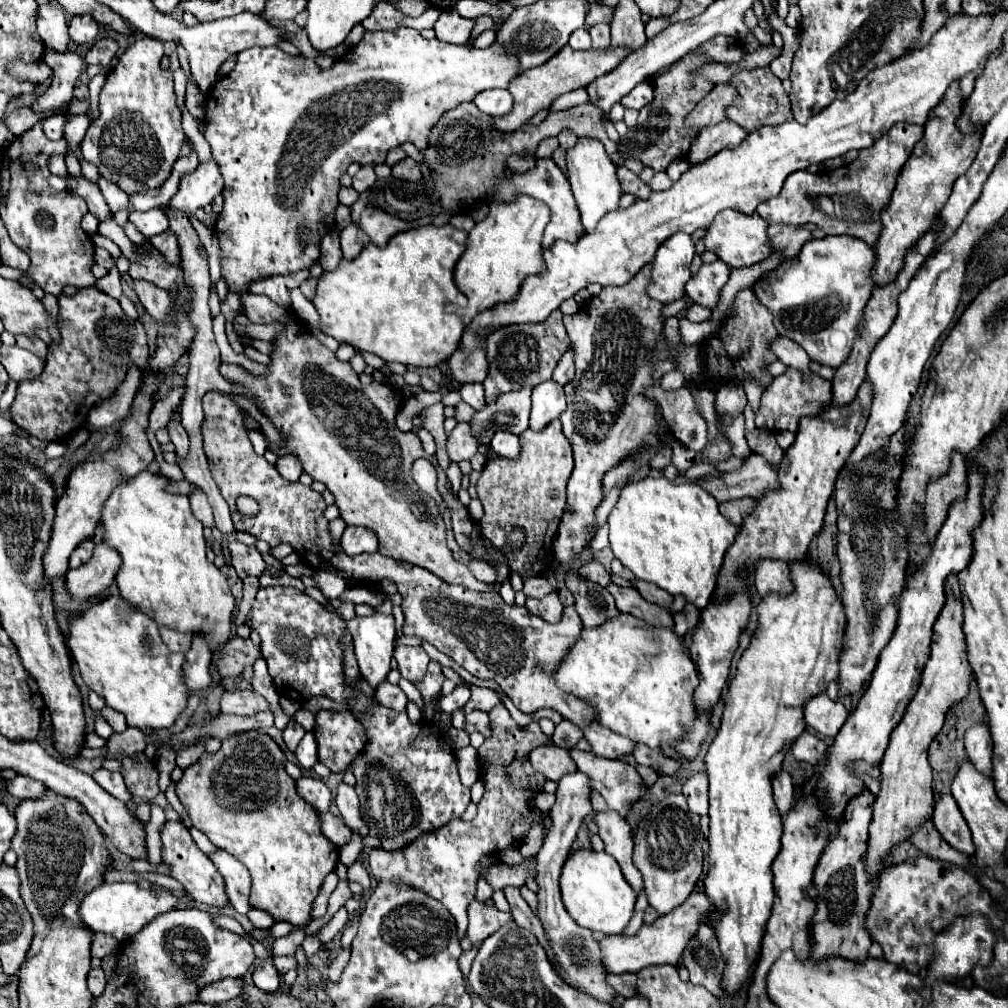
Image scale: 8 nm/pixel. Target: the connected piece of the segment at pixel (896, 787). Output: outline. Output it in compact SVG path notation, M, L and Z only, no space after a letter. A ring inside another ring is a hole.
M949 575L945 583L945 607L933 625L931 657L923 669L921 685L911 699L901 723L893 729L889 747L881 759L881 791L873 805L873 823L869 825L869 853L867 871L873 879L883 869L883 857L893 845L907 839L919 823L931 819L933 813L933 787L931 787L931 765L927 763L927 749L935 735L945 723L947 711L969 693L973 679L971 665L967 661L965 635L963 635L963 603L957 575Z

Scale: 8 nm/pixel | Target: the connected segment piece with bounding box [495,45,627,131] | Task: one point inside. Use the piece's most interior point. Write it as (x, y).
(534, 90)

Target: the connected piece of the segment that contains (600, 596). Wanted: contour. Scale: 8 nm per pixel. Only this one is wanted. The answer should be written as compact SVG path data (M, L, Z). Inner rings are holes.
M571 571L565 581L567 581L567 589L575 595L575 609L585 629L599 627L619 615L613 595L601 585L583 581L575 571ZM589 585L591 585L591 591L589 591Z

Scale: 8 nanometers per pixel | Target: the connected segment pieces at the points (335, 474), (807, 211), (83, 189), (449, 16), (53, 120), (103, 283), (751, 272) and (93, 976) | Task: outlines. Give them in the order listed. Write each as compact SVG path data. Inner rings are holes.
M247 293L241 299L241 307L251 323L287 323L285 333L281 333L281 337L275 341L275 353L271 353L273 363L269 365L267 377L257 377L238 364L221 364L221 375L233 383L249 387L249 391L257 395L255 399L259 405L267 411L267 419L287 437L285 447L269 445L269 449L279 457L287 453L297 455L303 463L303 471L315 481L325 483L333 493L335 505L339 507L347 525L363 525L377 533L381 555L423 567L451 585L499 593L501 583L511 571L506 553L521 549L525 540L524 531L515 526L506 547L494 550L491 557L477 523L471 523L469 511L447 487L445 471L437 469L439 491L445 503L451 507L453 533L459 547L469 551L475 559L497 563L499 579L493 585L485 585L473 579L467 565L453 559L447 547L445 523L437 501L423 493L411 477L413 461L427 457L427 453L423 451L415 433L403 433L395 425L393 411L397 411L401 405L401 391L381 383L363 385L349 363L341 363L333 351L329 351L317 339L307 337L303 327L297 323L297 315L273 303L267 295ZM375 467L381 485L375 485Z
M895 123L879 141L875 141L875 145L871 147L871 153L861 151L861 155L855 159L855 169L853 167L841 167L841 169L835 169L831 173L817 173L817 175L811 175L807 171L795 171L787 177L781 193L777 197L771 197L765 203L761 203L755 211L763 219L767 219L767 223L789 223L789 225L813 223L813 225L817 225L817 229L821 229L827 235L859 237L867 245L873 247L879 239L879 231L883 229L883 225L879 223L879 215L881 215L883 207L887 207L887 203L891 201L891 191L895 189L897 175L899 175L901 167L905 165L905 161L909 159L915 143L921 137L923 137L923 127L909 125L909 123Z
M67 175L67 191L79 195L81 199L85 199L89 211L97 217L97 219L105 219L109 217L109 207L99 191L99 187L95 183L91 183L89 179L85 177L73 177L73 175Z
M447 9L447 11L441 11L433 29L439 41L465 45L471 37L473 25L475 25L473 19L463 19L455 9Z
M51 115L43 121L43 133L47 139L61 139L65 127L65 115Z
M111 267L103 279L95 281L93 287L99 289L101 293L109 295L109 297L121 297L121 277L119 277L117 267Z
M771 255L771 257L767 257L763 263L757 263L757 265L745 267L745 269L733 269L727 285L723 287L721 301L719 301L721 305L719 305L717 311L713 311L713 319L719 319L719 317L725 315L725 309L729 307L727 303L731 303L731 301L735 299L737 291L747 289L747 287L753 287L753 283L759 281L759 277L767 275L767 273L773 271L777 265L779 265L779 257L777 257L777 255Z
M101 967L97 969L91 969L89 971L89 977L87 977L87 983L89 983L89 991L93 993L93 997L99 997L107 985L107 977L105 977L105 971Z

